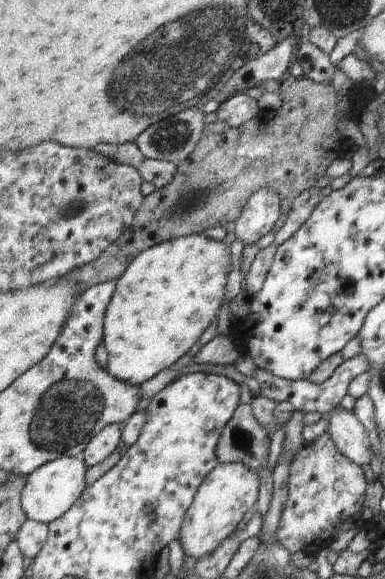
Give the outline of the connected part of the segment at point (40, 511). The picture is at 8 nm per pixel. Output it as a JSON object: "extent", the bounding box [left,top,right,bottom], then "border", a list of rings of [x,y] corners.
{"extent":[21,456,88,524],"border":[[[61,456],[30,473],[21,490],[21,507],[28,519],[50,524],[61,517],[80,498],[86,488],[84,475],[88,467],[79,457]]]}

